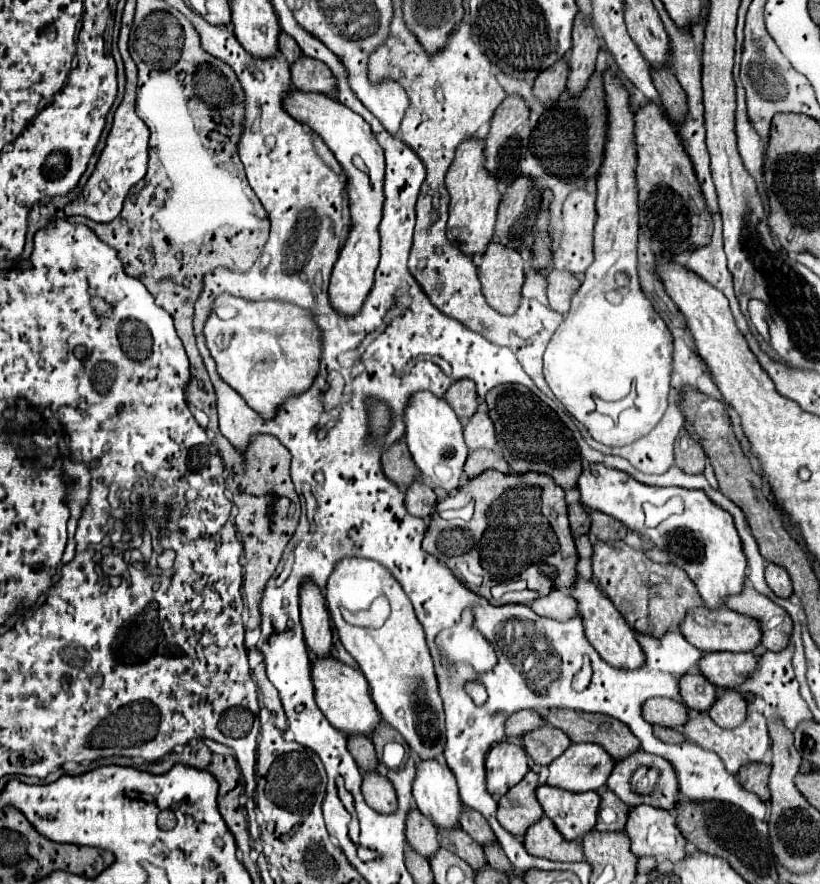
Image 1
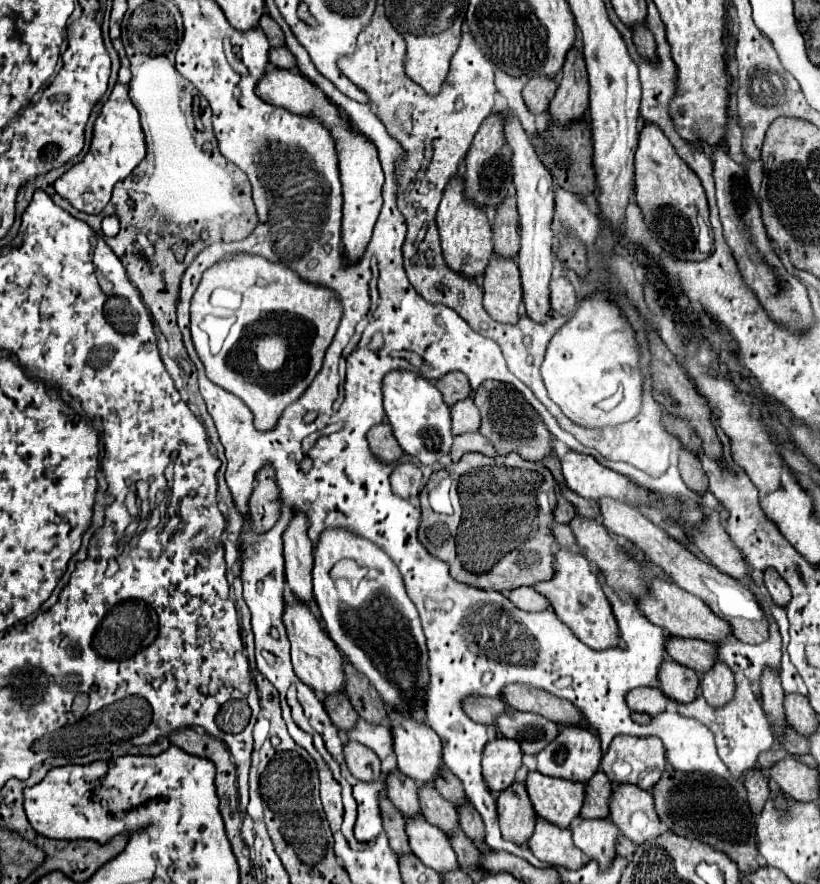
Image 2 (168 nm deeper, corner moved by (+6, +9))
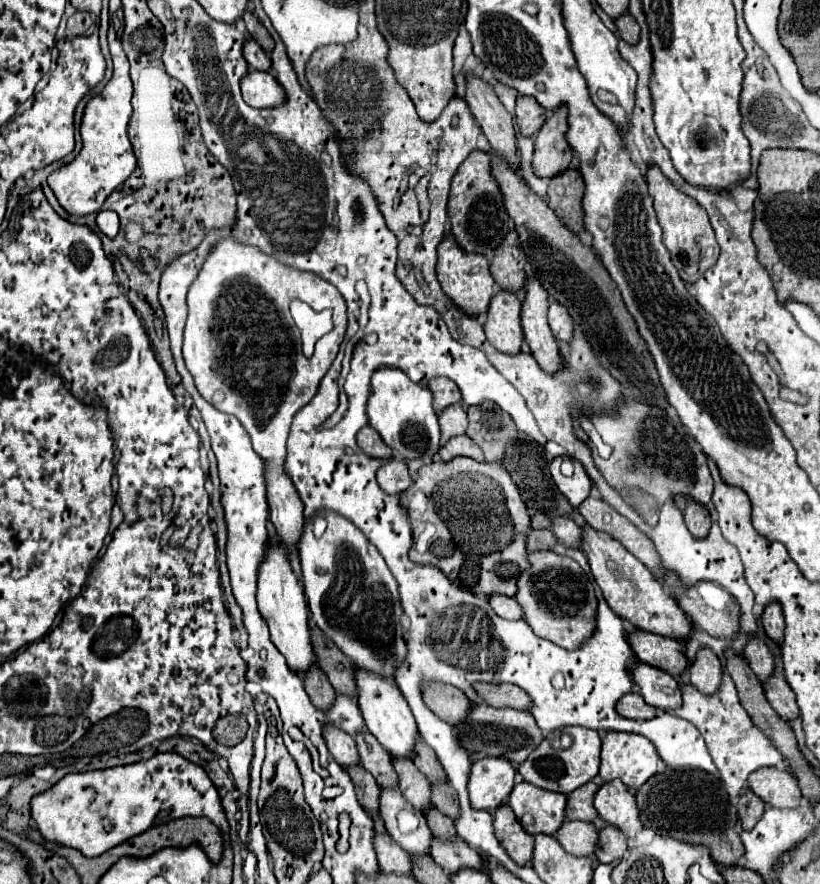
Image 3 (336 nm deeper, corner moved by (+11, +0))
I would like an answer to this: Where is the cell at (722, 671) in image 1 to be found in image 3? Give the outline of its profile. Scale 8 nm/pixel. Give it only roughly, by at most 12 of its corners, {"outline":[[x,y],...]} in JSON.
{"outline":[[634,629],[642,663],[680,677],[688,665],[678,639]]}

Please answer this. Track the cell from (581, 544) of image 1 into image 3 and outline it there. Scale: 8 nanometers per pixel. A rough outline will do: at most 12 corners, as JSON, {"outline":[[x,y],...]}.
{"outline":[[530,529],[528,551],[554,549],[557,539],[550,529]]}

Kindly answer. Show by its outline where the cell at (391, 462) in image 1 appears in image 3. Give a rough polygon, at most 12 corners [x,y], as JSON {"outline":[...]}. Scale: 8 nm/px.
{"outline":[[372,427],[358,431],[358,447],[366,455],[384,459],[392,457]]}

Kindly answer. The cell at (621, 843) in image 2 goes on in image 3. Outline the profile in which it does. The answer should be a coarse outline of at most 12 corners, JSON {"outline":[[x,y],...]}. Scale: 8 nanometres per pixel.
{"outline":[[616,825],[598,829],[596,857],[612,863],[626,851]]}

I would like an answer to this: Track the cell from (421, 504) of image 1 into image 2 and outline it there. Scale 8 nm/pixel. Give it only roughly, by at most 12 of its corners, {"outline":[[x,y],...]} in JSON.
{"outline":[[397,464],[391,488],[409,500],[423,490],[423,474],[415,464]]}

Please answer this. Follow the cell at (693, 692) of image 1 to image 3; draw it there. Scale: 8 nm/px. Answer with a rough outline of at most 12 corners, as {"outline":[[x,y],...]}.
{"outline":[[646,663],[630,669],[634,685],[648,705],[682,705],[678,681]]}

